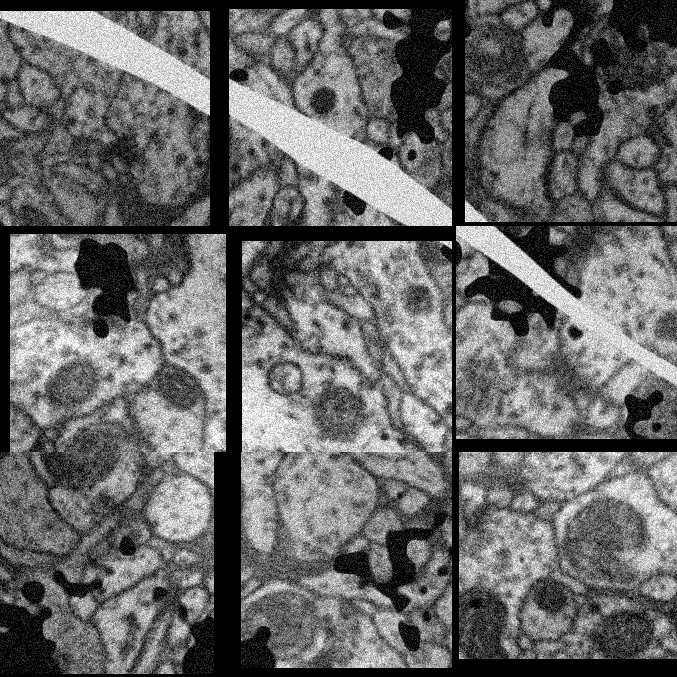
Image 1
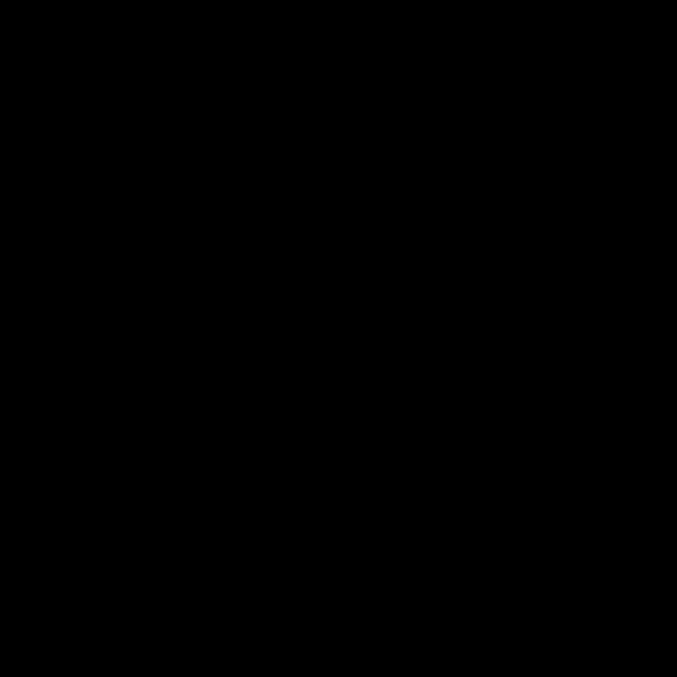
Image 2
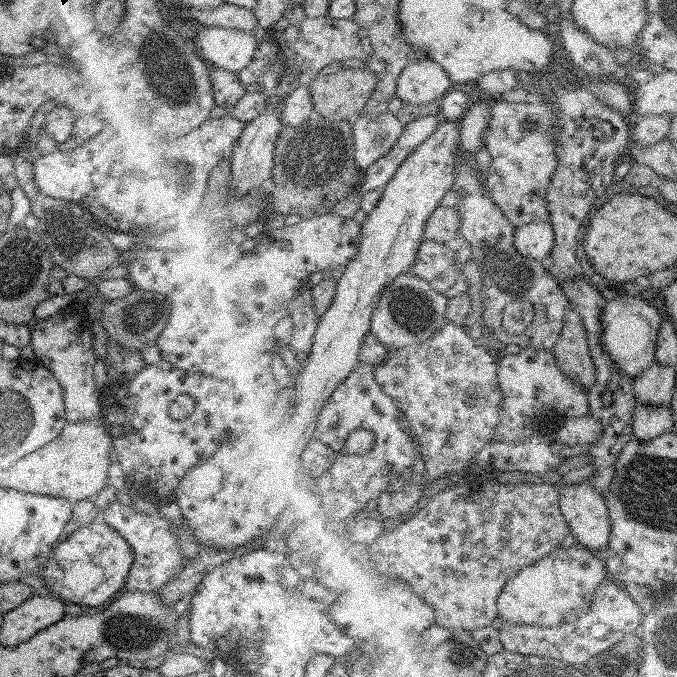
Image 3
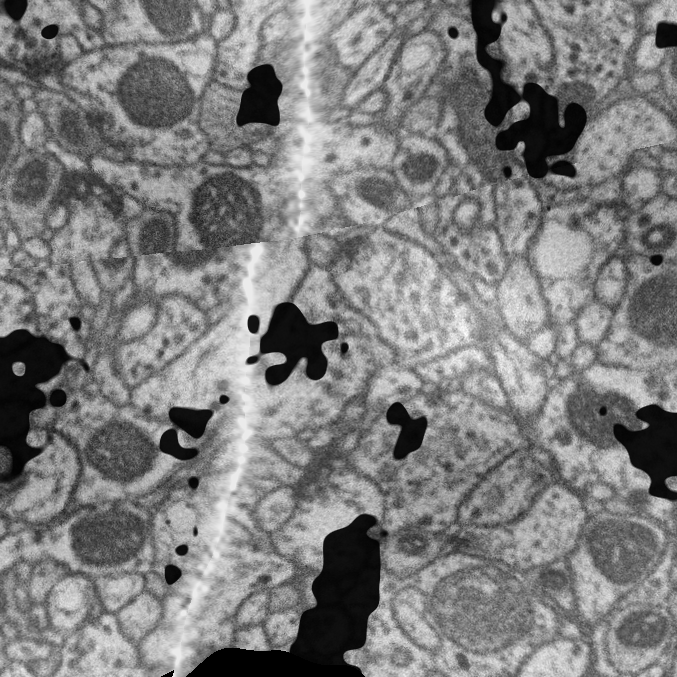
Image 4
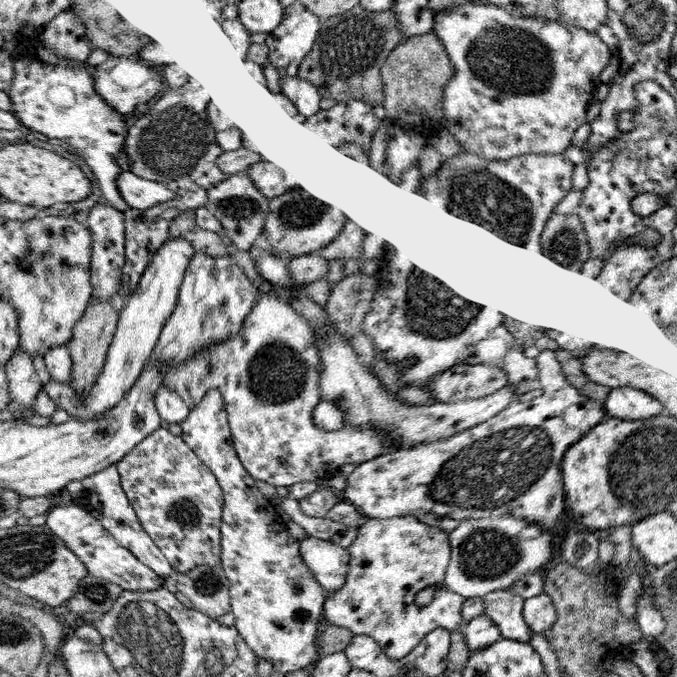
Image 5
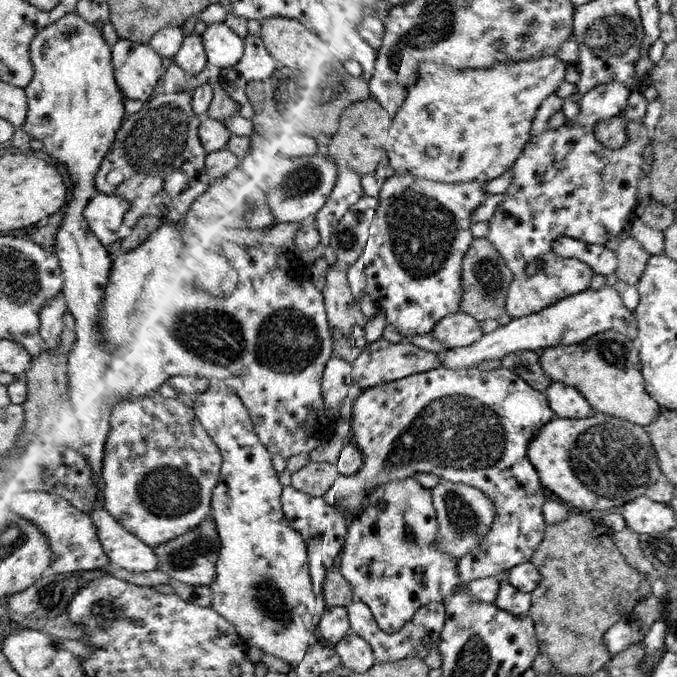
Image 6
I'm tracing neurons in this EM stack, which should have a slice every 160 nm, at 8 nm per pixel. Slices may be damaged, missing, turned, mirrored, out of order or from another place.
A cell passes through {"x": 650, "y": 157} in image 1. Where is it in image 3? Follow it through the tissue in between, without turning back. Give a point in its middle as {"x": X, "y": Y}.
{"x": 532, "y": 241}

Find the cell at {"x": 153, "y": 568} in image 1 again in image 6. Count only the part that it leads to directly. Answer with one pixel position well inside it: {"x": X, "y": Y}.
{"x": 644, "y": 516}

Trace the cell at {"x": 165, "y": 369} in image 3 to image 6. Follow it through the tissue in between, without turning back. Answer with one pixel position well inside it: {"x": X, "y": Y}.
{"x": 460, "y": 330}

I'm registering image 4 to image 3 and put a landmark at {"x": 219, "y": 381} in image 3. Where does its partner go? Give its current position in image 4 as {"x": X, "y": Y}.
{"x": 189, "y": 293}

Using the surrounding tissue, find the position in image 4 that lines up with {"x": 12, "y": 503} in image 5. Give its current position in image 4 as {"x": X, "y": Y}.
{"x": 613, "y": 476}

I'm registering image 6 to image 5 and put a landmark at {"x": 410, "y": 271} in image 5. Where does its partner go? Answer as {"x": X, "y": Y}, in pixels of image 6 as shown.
{"x": 382, "y": 210}

